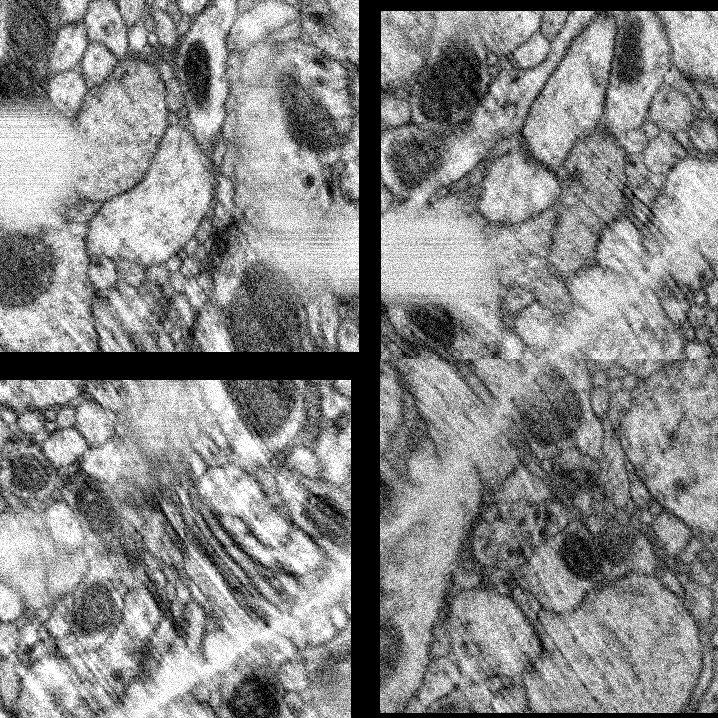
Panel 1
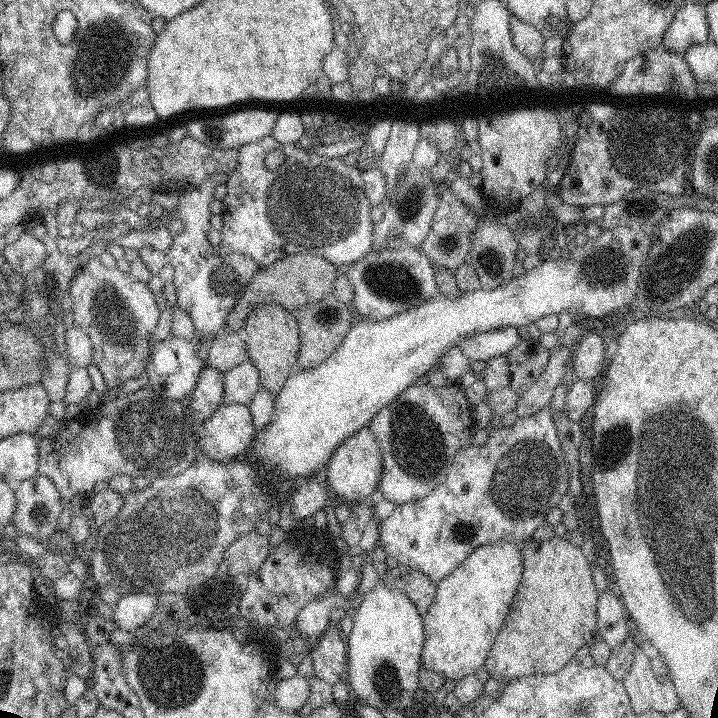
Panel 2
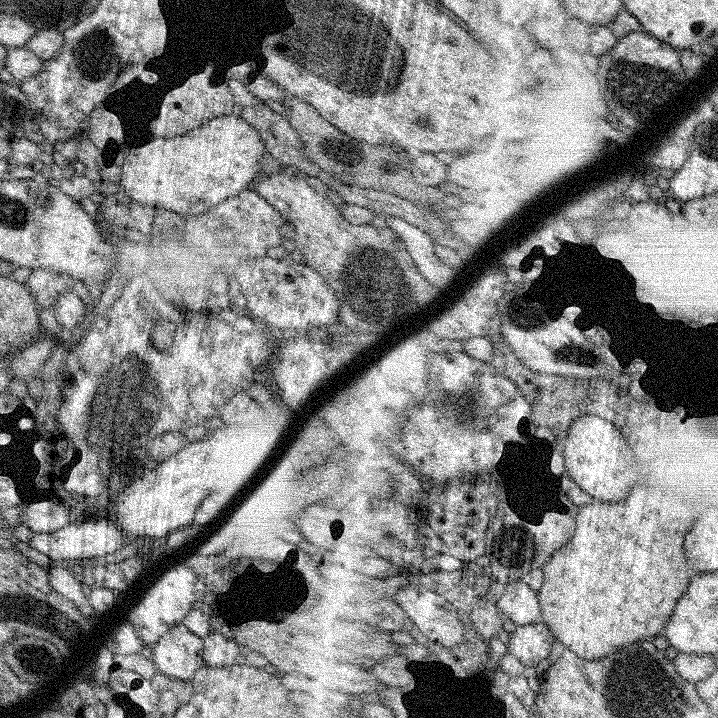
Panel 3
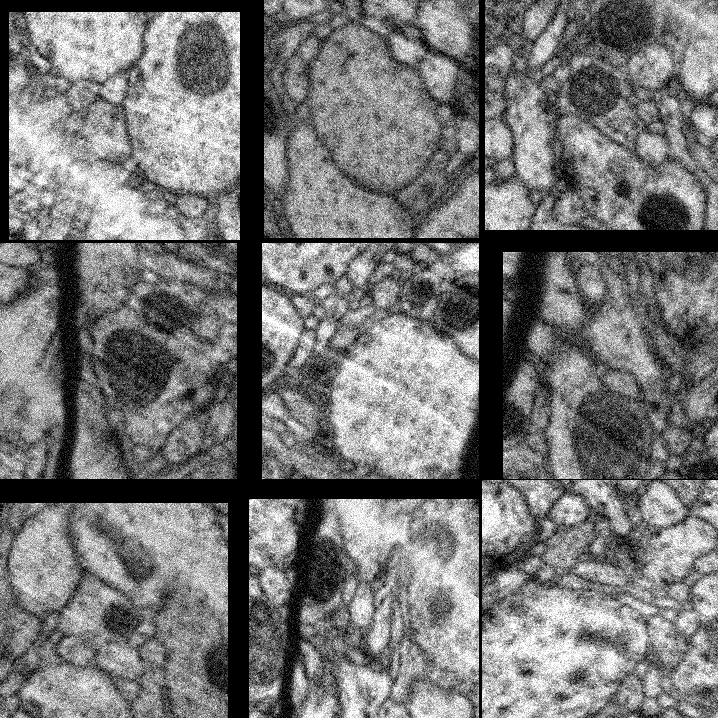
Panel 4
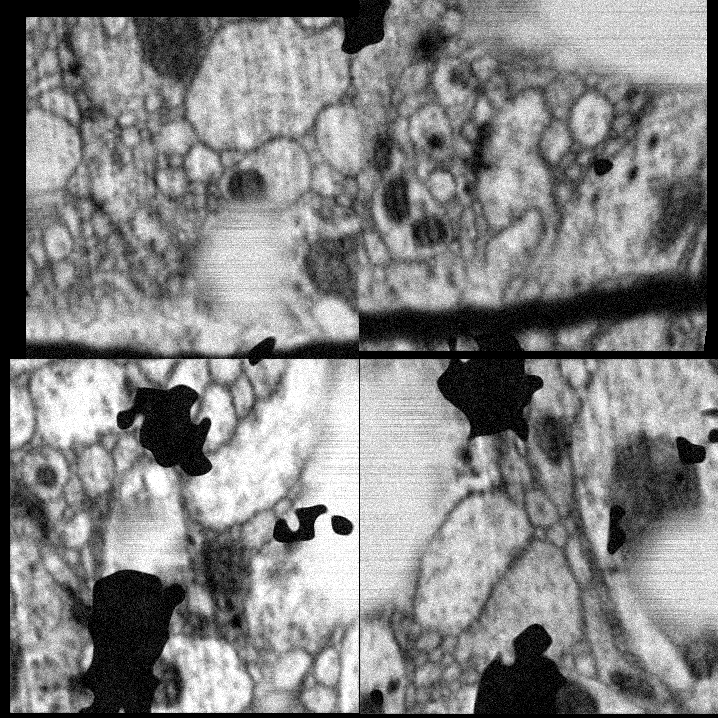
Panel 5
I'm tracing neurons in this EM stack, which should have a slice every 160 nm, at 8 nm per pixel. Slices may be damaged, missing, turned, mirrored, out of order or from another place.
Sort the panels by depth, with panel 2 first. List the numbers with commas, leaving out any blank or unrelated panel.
2, 5, 3, 1, 4

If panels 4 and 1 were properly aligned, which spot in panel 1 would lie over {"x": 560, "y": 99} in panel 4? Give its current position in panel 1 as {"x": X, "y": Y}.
{"x": 149, "y": 590}

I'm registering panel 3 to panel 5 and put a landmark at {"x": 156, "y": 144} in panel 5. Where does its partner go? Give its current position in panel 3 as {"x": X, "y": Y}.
{"x": 524, "y": 652}

